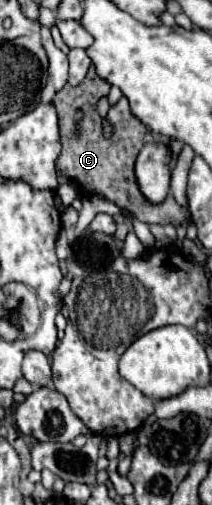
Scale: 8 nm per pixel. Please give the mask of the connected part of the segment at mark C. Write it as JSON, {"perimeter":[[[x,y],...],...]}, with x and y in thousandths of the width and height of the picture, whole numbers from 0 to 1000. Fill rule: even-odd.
{"perimeter":[[[429,129],[420,145],[410,145],[410,152],[382,168],[335,172],[316,164],[250,192],[250,208],[259,208],[269,232],[278,232],[278,271],[288,271],[288,307],[269,315],[278,339],[307,350],[354,354],[392,382],[495,390],[505,398],[533,398],[542,406],[608,414],[675,442],[816,446],[816,450],[892,442],[873,410],[854,410],[807,386],[759,406],[712,406],[665,386],[665,378],[646,370],[646,358],[637,358],[637,347],[627,347],[627,327],[637,327],[637,307],[675,291],[675,271],[693,263],[693,251],[665,240],[646,240],[646,232],[618,224],[599,204],[552,204],[514,216],[505,240],[514,240],[533,263],[524,263],[524,271],[486,267],[486,236],[458,224],[458,200],[476,192],[476,172],[467,172],[476,164],[505,164],[505,160],[476,156],[458,149],[448,133]],[[373,212],[392,216],[401,232],[382,240],[382,271],[354,275],[344,271],[344,248],[354,248],[344,244],[344,224]]]}

